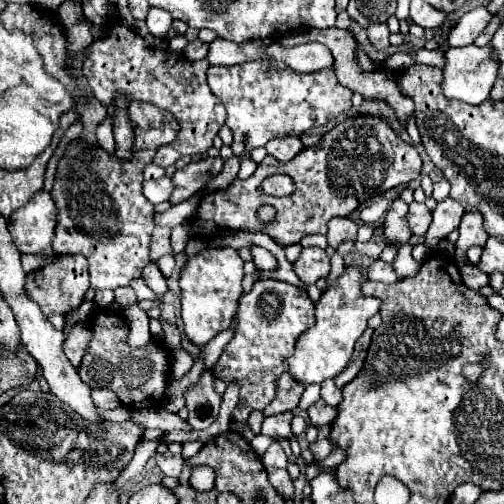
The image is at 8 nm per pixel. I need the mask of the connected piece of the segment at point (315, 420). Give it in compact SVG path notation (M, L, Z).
M318 399L318 401L308 409L308 417L310 417L310 423L312 423L314 427L330 425L330 423L332 423L332 417L336 417L336 409L328 407L322 399Z

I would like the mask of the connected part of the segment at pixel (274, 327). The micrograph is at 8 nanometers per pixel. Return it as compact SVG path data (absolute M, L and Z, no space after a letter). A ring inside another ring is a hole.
M260 279L254 283L250 293L240 297L236 321L238 327L234 337L228 341L218 363L214 365L214 375L226 385L240 385L240 401L232 411L232 421L246 421L252 411L264 409L274 399L276 379L288 371L286 357L294 353L300 333L314 325L314 303L310 301L308 293L294 285L276 279Z

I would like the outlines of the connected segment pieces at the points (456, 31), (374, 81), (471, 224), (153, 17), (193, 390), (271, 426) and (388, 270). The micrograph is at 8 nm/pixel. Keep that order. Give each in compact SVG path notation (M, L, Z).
M476 7L462 15L462 19L456 23L456 27L450 31L448 43L450 47L464 47L472 45L474 39L486 29L486 25L492 21L492 13L486 7Z
M326 27L326 29L306 29L306 31L300 31L300 33L290 33L286 37L282 37L282 45L286 47L292 47L292 45L300 45L300 43L308 43L308 41L318 41L322 45L326 45L330 51L332 51L332 57L334 57L334 71L336 71L336 77L338 81L348 87L350 91L356 91L360 93L364 99L382 99L386 103L390 103L400 121L406 125L406 115L414 111L414 103L412 99L404 97L400 93L400 89L396 87L396 81L394 81L394 75L392 73L368 73L364 71L360 65L358 65L358 59L356 59L356 39L352 37L352 33L344 31L344 29L338 29L338 27Z
M466 213L462 217L462 223L458 227L459 238L456 242L456 250L454 253L454 259L457 262L466 263L468 261L466 251L470 245L478 245L478 247L486 247L486 241L488 241L488 235L484 233L484 227L482 227L482 217L480 213Z
M150 7L148 15L146 15L146 25L154 37L166 37L166 33L172 25L172 15L166 9Z
M204 371L190 389L184 393L184 403L188 409L188 423L194 429L206 429L210 427L216 417L222 403L222 395L214 389L214 377L210 371Z
M278 413L278 415L272 415L272 417L264 417L264 421L262 421L262 435L292 437L290 421L292 421L292 413Z
M374 261L374 265L368 269L368 279L370 281L384 281L384 283L396 283L400 277L396 275L392 263L384 263L384 261Z

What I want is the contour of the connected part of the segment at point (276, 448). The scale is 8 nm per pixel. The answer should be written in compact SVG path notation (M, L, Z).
M272 443L266 449L266 453L262 455L262 463L264 463L266 469L270 469L270 467L282 467L284 469L286 463L288 463L288 457L286 457L282 445L280 443Z

